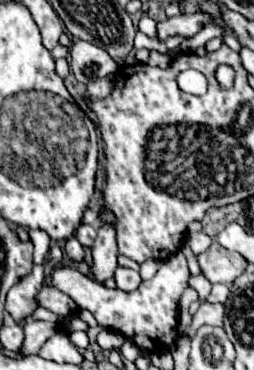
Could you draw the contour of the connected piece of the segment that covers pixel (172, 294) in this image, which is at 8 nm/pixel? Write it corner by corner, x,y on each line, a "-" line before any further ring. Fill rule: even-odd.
182,251
162,261
158,273
150,281
142,281
142,285
132,293
124,293
120,289
108,289
92,281
90,277
84,277
72,265
62,265
52,269
52,287
70,295
70,299
78,305
78,309
88,309
102,327
120,331
140,349
148,349
154,353
168,351
178,337
178,301
188,285
188,279
190,271

